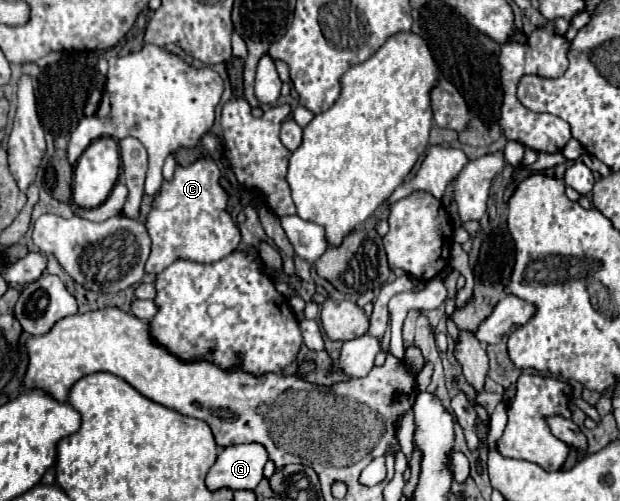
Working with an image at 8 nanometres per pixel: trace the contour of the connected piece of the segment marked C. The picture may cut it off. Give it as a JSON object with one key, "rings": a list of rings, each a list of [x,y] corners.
{"rings":[[[199,158],[189,166],[177,164],[173,178],[161,184],[145,216],[145,228],[151,238],[151,254],[145,264],[147,274],[159,274],[177,258],[211,264],[239,246],[241,232],[227,212],[229,196],[219,178],[217,164],[211,158]]]}

